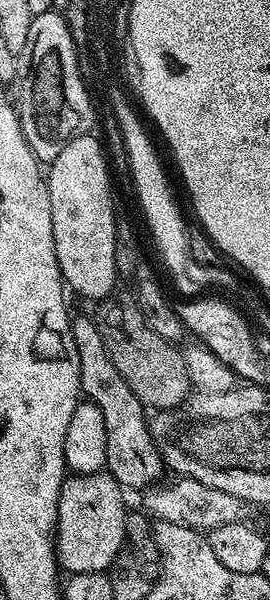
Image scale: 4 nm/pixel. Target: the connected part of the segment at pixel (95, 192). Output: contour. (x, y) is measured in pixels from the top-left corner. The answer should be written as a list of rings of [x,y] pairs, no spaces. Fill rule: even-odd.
[[[93,133],[76,135],[59,157],[47,167],[49,208],[53,222],[53,244],[61,278],[70,288],[92,301],[114,294],[119,283],[115,267],[115,233],[118,216],[113,216],[113,191],[109,188],[109,163]]]

